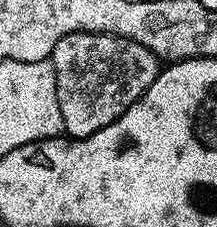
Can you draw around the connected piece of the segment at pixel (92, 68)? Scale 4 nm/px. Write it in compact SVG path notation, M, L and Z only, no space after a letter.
M81 30L62 36L62 40L54 44L50 61L56 70L58 108L62 112L64 134L73 138L85 138L106 128L106 124L114 124L114 120L154 84L162 69L161 59L134 40Z

